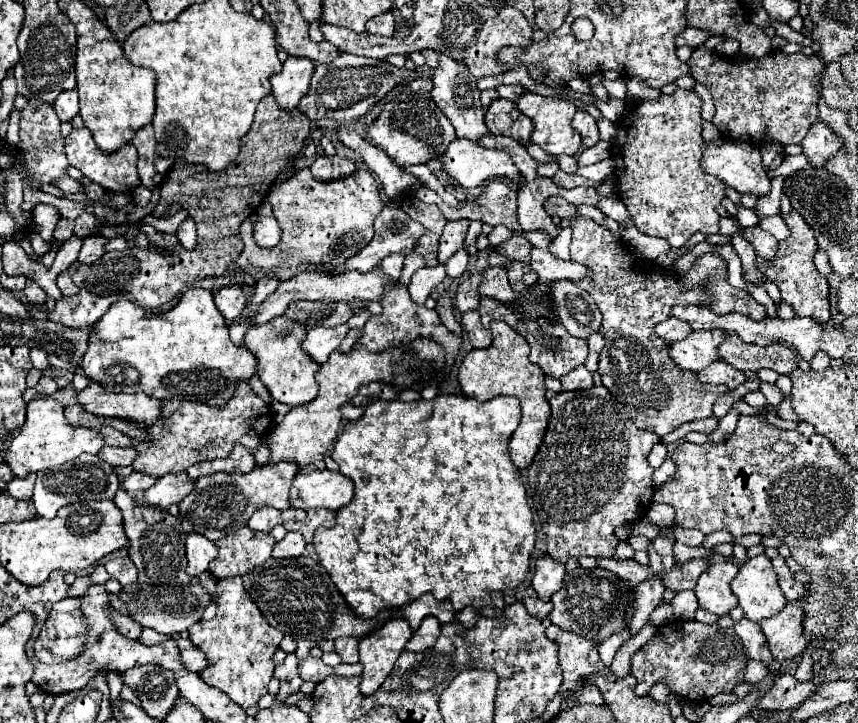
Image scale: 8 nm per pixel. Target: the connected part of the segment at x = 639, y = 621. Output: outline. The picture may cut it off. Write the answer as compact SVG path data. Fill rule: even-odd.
M650 551L650 563L648 567L654 571L654 575L646 581L642 581L638 587L636 587L636 599L634 599L634 613L632 613L632 619L630 619L630 629L632 629L632 635L638 633L652 609L662 601L662 593L664 593L664 583L662 583L662 575L664 575L664 567L662 567L662 559L658 553Z

